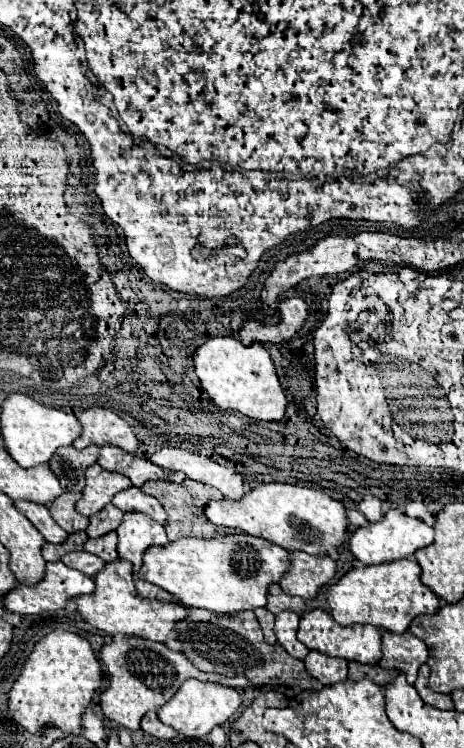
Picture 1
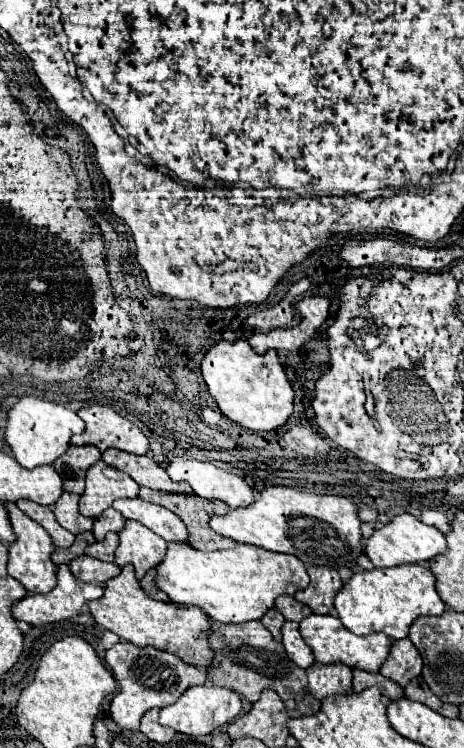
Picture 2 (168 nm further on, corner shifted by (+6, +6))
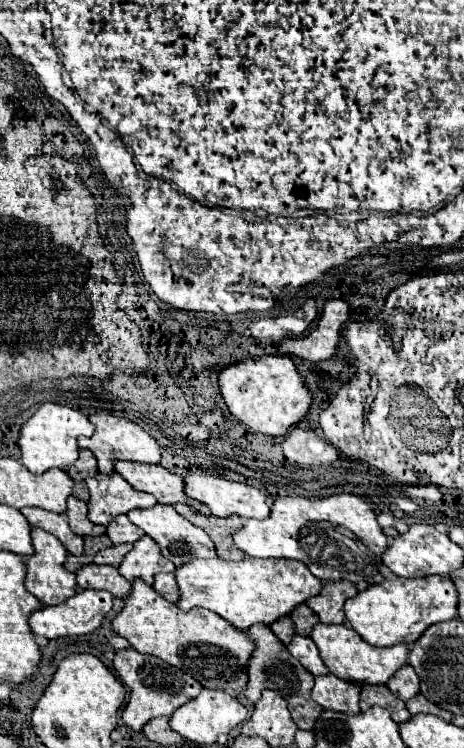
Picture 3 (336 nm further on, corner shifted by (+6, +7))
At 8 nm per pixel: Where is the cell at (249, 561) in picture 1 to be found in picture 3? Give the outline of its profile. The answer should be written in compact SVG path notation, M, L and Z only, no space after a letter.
M246 556L240 562L228 562L222 558L212 560L192 560L174 572L180 590L180 600L176 606L180 610L190 610L194 606L208 608L222 618L226 618L234 628L246 630L252 624L272 624L280 616L292 612L294 606L302 604L306 598L314 596L322 588L306 564L298 560L268 560Z

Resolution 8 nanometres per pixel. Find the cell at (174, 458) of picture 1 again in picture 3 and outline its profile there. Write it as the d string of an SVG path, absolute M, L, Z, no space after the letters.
M188 472L184 476L184 492L186 492L186 496L204 502L210 508L210 512L216 514L216 516L238 514L238 516L246 516L246 518L264 520L270 514L270 504L268 504L266 494L262 494L254 486L248 486L244 482L232 482L232 480L226 480L222 476L212 476L212 474L202 474L202 472Z

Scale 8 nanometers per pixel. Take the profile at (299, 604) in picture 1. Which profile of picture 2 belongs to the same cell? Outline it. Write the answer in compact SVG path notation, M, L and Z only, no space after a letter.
M280 597L280 601L276 601L276 609L284 615L286 621L296 621L296 623L312 615L312 611L304 603L296 601L294 597Z

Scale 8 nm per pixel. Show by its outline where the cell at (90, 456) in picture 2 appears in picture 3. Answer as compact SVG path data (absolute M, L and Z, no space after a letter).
M80 450L78 460L76 460L70 468L66 468L66 472L68 472L68 476L72 476L72 480L74 480L72 494L74 494L76 498L80 498L80 500L86 502L86 500L90 498L88 486L86 486L86 478L88 478L88 476L94 476L94 474L98 472L94 454L88 452L88 450Z

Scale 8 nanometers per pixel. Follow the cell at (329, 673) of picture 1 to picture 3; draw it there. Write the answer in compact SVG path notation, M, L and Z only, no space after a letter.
M334 674L318 676L312 688L312 700L326 710L358 714L358 694L360 686L348 680L338 680Z

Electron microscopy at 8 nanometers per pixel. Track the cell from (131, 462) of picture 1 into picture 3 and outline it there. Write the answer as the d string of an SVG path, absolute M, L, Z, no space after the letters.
M116 460L116 472L122 474L126 482L130 482L136 490L152 494L160 504L188 504L198 512L210 514L204 504L192 500L184 494L184 480L160 464L132 464L128 460Z

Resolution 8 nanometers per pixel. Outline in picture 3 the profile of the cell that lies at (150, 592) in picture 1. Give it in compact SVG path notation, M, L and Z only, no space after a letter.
M156 574L154 576L154 590L164 596L168 602L176 602L178 600L178 586L174 580L174 574Z

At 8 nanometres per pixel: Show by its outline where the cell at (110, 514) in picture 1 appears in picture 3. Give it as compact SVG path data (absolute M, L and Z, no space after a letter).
M124 514L116 516L116 520L112 520L112 524L106 526L106 536L110 538L112 544L120 544L120 542L136 542L140 536L144 536L144 532L140 532L140 528L136 528L136 524L132 524Z

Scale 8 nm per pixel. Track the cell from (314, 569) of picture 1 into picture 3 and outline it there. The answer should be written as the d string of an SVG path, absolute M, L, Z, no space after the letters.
M348 580L340 582L324 582L320 596L312 596L306 604L318 614L324 624L342 624L344 622L344 602L356 594L356 586Z

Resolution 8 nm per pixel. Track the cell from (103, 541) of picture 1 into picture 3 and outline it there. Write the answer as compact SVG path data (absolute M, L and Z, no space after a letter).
M116 544L116 546L110 546L110 548L104 548L100 550L96 556L94 556L94 564L110 564L110 566L120 566L124 554L132 548L132 544Z

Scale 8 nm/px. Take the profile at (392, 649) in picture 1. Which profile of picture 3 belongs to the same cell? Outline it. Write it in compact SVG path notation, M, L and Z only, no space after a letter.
M404 664L404 668L400 668L400 672L396 672L396 676L392 676L392 680L388 680L386 684L400 700L410 700L412 696L418 694L418 676L414 672L414 668L410 664Z

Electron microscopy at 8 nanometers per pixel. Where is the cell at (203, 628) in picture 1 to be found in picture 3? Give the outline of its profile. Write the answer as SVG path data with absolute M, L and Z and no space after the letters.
M256 624L252 628L248 628L246 632L248 638L256 640L256 652L252 652L252 660L248 660L248 684L244 688L244 696L248 702L258 702L262 688L272 688L274 692L278 692L286 702L288 702L288 710L292 714L292 720L296 722L296 726L300 730L312 730L314 720L320 716L322 708L310 698L310 690L314 684L314 676L302 668L300 662L292 660L294 656L288 652L288 648L272 634L272 630L264 624Z

